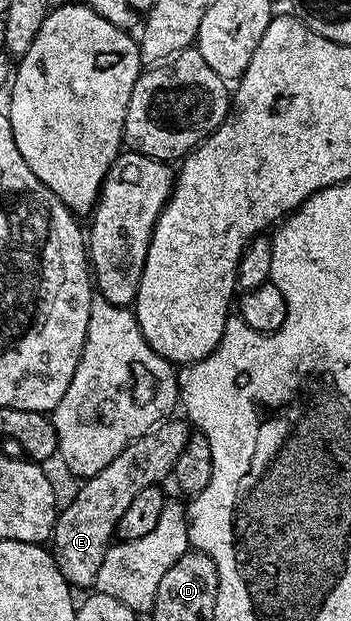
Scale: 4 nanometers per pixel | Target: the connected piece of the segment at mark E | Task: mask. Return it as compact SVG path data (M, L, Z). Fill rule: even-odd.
M172 418L153 428L149 433L137 437L101 473L92 479L82 480L78 484L79 492L71 499L67 508L60 510L55 517L55 526L49 535L49 550L55 559L61 577L72 589L79 587L94 588L101 561L107 548L117 535L117 528L125 509L144 489L160 486L163 478L170 476L177 465L177 457L185 450L185 441L189 441L192 428L186 418Z

